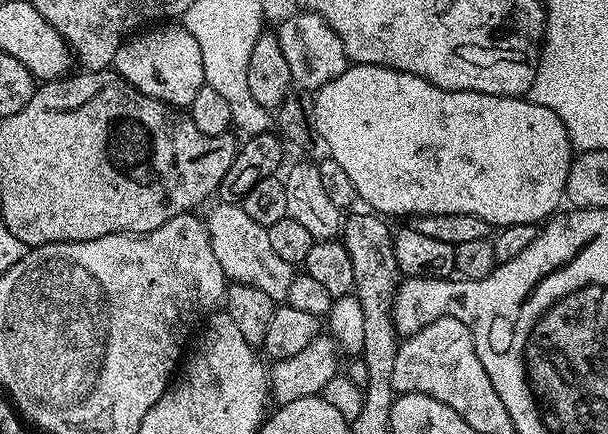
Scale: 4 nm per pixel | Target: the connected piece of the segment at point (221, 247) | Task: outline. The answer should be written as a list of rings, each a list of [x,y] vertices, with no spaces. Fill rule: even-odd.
[[[218,203],[215,206],[210,218],[205,218],[204,224],[210,236],[212,251],[216,251],[216,259],[220,262],[224,275],[239,285],[260,287],[260,291],[264,291],[264,295],[271,297],[275,303],[285,302],[294,282],[296,269],[284,259],[280,259],[280,255],[276,255],[272,243],[268,243],[266,226],[251,219],[242,210],[241,204]]]

